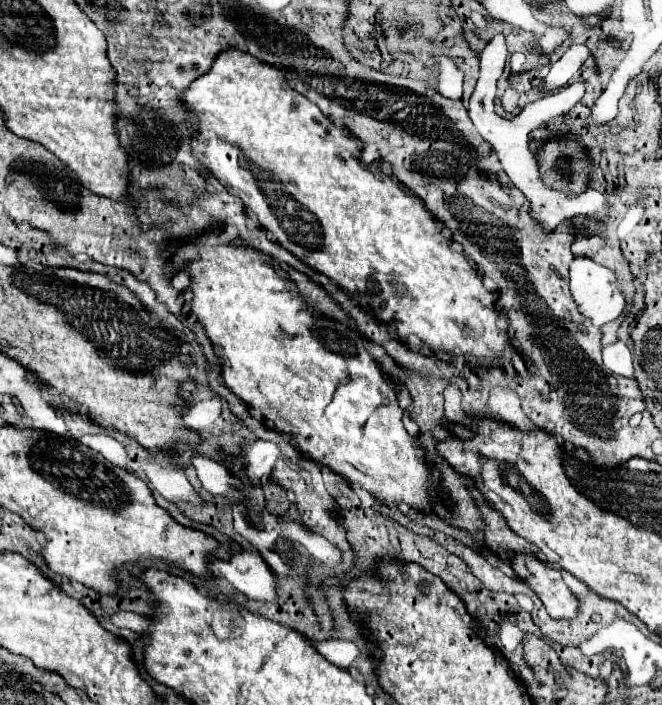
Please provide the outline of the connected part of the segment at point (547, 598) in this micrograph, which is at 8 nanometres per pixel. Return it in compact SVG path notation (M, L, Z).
M510 550L508 562L520 580L524 580L542 600L552 618L574 618L578 612L578 600L570 588L562 582L560 570L542 562L532 552Z

